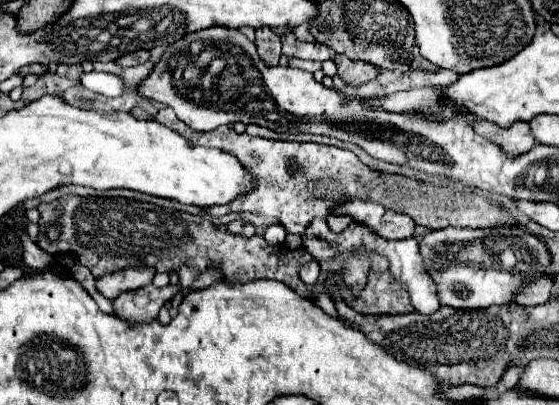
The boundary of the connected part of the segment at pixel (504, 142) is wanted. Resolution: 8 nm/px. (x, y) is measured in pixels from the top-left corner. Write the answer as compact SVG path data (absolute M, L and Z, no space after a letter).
M460 114L460 116L466 118L474 126L474 130L478 134L484 134L486 140L500 146L508 158L522 156L522 154L526 154L528 150L532 150L538 144L534 140L534 136L530 132L530 126L526 122L516 122L510 130L498 130L496 124L492 124L487 120L472 120L470 114Z

